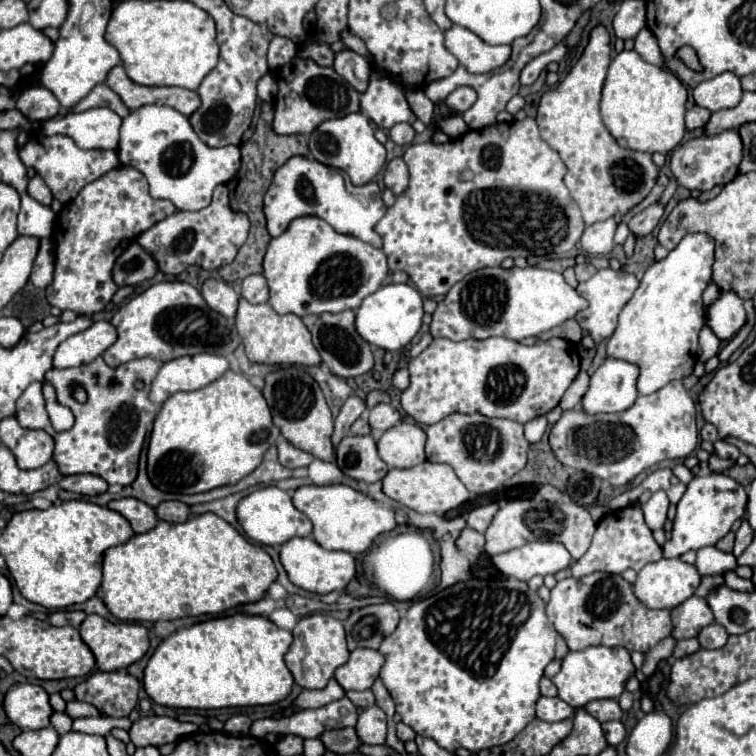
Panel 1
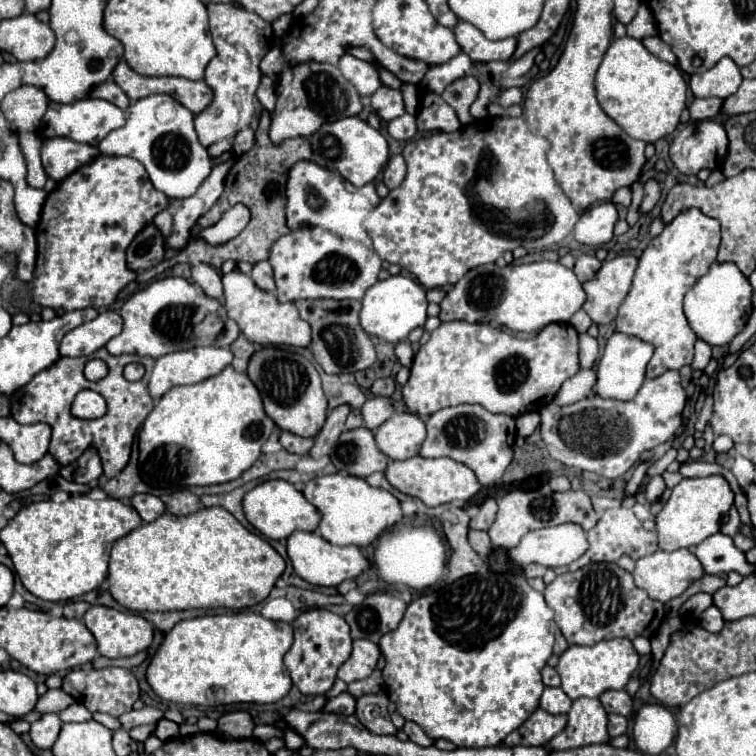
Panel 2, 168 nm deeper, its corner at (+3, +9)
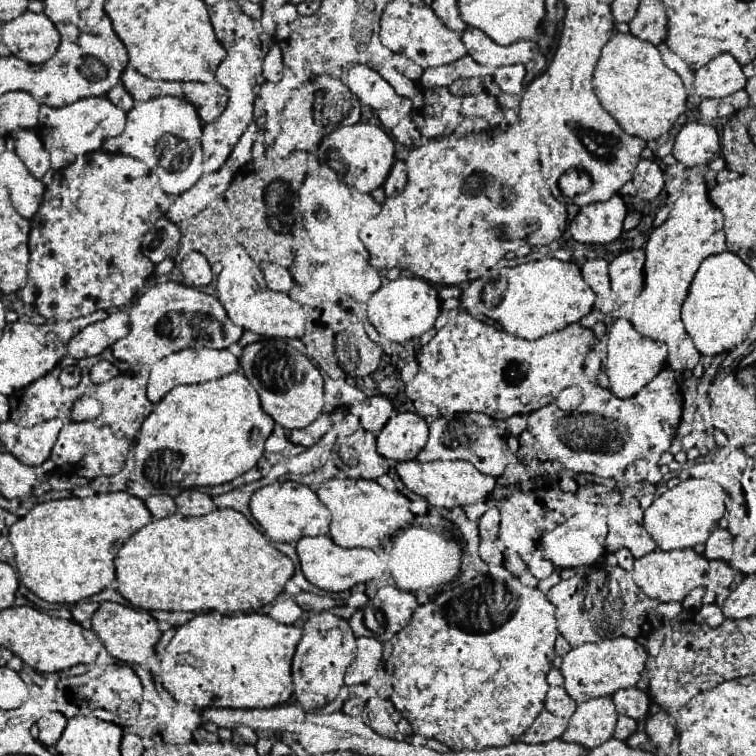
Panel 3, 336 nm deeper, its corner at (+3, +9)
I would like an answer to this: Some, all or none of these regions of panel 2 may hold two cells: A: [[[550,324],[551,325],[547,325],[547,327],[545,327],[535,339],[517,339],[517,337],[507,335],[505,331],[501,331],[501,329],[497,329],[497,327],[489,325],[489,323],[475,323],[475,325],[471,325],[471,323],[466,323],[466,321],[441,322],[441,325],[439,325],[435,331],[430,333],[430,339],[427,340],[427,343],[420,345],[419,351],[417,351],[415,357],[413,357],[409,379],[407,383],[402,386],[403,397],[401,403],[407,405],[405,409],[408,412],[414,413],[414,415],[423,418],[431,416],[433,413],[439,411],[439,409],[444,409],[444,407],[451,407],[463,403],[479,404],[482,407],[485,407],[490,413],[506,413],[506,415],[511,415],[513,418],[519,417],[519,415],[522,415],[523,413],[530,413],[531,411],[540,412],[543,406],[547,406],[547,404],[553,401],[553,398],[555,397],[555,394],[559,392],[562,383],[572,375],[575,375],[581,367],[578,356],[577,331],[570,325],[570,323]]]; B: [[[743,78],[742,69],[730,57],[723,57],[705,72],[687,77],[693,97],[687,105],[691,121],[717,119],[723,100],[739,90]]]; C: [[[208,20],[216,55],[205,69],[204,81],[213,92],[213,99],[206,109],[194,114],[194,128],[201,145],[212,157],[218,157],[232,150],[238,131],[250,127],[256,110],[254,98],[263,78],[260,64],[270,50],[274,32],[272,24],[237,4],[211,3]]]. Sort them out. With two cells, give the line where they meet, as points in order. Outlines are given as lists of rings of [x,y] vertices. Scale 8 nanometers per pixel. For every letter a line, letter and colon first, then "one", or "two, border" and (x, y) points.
A: one
B: two, border (693, 98), (716, 96), (722, 100)
C: one

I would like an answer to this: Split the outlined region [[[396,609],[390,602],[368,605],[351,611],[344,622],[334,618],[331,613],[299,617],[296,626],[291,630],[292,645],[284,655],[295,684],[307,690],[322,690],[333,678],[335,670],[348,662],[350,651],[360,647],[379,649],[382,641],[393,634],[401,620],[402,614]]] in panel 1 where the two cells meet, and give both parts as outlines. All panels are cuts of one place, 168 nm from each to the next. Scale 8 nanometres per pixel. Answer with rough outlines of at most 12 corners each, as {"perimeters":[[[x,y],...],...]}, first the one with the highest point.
{"perimeters":[[[390,602],[351,611],[349,651],[379,649],[402,614]],[[299,617],[284,660],[295,684],[322,690],[350,656],[343,622]]]}

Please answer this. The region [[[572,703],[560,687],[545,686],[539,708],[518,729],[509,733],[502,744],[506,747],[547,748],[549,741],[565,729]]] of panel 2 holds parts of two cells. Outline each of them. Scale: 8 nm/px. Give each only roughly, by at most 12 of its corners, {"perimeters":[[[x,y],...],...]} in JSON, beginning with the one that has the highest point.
{"perimeters":[[[545,686],[539,708],[568,714],[573,700],[560,687]],[[538,708],[505,737],[506,747],[543,747],[561,733],[567,714]]]}

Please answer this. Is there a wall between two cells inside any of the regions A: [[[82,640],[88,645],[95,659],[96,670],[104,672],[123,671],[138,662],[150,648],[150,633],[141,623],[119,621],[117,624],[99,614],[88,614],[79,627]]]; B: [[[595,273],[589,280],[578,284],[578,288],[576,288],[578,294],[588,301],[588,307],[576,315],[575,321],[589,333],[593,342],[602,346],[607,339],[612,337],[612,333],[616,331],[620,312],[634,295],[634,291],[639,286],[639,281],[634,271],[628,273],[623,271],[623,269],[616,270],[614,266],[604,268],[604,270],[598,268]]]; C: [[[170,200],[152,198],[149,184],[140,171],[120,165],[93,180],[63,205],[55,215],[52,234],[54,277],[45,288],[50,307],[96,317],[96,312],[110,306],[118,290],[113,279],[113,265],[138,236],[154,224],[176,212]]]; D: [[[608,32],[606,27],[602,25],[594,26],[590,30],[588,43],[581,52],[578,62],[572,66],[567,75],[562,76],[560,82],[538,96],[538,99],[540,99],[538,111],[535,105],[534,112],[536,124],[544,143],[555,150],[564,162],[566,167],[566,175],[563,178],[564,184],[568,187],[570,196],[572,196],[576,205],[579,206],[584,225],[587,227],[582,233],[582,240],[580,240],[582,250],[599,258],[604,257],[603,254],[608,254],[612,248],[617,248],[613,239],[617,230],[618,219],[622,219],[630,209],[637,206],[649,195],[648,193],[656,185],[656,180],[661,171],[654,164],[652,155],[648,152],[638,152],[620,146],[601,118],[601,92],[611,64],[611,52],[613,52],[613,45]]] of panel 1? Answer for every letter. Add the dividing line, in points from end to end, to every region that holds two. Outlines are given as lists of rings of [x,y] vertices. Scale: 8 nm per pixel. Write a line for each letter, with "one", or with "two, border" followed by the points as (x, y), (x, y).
A: one
B: one
C: one
D: two, border (618, 218), (614, 216), (607, 217), (586, 226)

